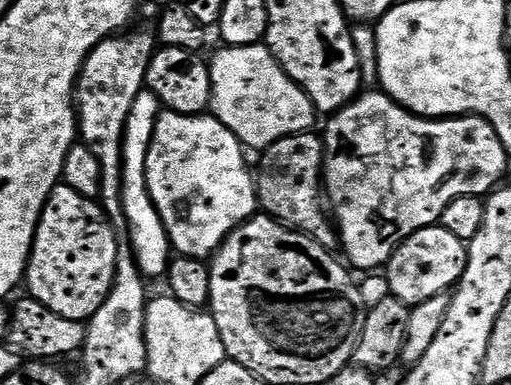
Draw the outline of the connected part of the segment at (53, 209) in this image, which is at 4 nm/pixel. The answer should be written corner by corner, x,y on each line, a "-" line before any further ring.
63,184
56,185
44,205
36,235
32,241
32,255
28,257
26,271
27,293
38,299
50,312
58,312
58,316
66,316
66,320
78,320
87,323
88,319
102,308
106,296
112,291
116,275
116,261
121,243
116,242
117,231
104,212
103,205
95,198
87,198
74,188

